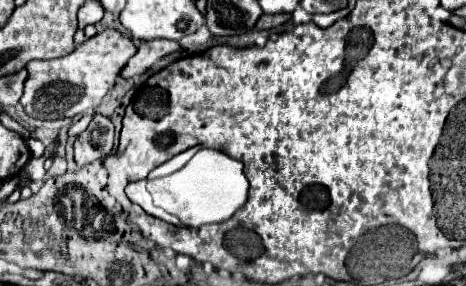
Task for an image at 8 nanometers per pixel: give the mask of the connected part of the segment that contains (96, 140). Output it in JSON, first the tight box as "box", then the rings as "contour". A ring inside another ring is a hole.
{"box":[74,115,114,167],"contour":[[[96,115],[86,131],[82,131],[74,143],[76,165],[84,167],[96,159],[110,155],[114,145],[114,125],[108,117]]]}

